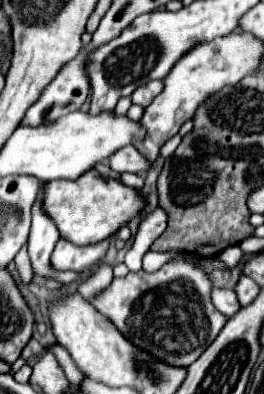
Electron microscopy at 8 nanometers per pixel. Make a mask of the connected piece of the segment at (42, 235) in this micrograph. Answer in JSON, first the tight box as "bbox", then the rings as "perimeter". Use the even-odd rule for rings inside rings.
{"bbox":[27,199,79,285],"perimeter":[[[37,199],[35,209],[33,209],[33,225],[31,225],[31,233],[29,233],[29,243],[27,243],[33,273],[39,277],[69,285],[79,275],[73,271],[57,271],[57,269],[53,269],[53,265],[49,261],[49,255],[57,241],[59,241],[59,233],[55,229],[55,223],[47,221],[47,217],[43,217],[43,209],[39,209],[39,199]]]}

